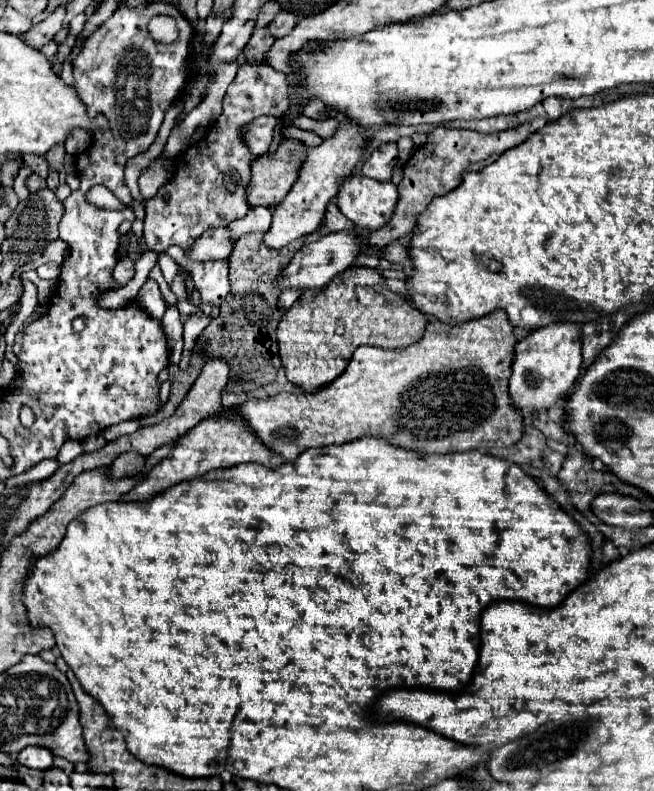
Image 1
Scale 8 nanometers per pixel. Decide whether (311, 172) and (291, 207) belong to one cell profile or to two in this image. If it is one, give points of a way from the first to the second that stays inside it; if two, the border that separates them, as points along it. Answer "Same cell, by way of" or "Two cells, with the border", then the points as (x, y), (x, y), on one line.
Same cell, by way of (309, 187), (287, 203), (290, 207)

